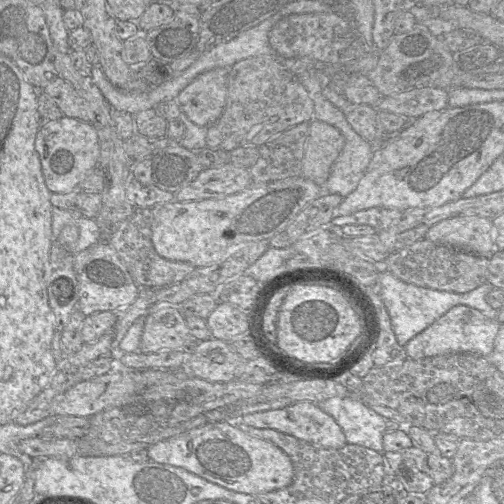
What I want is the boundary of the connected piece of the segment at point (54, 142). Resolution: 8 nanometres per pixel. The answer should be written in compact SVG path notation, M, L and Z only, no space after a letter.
M63 115L59 119L50 121L50 122L46 123L45 125L42 125L36 134L34 145L35 145L36 152L38 153L38 156L40 159L42 173L44 176L44 181L45 181L46 187L48 188L48 190L51 193L69 193L72 191L82 191L82 190L77 190L79 183L87 176L87 174L90 171L92 171L95 167L97 167L98 163L99 163L100 147L99 147L98 135L97 135L95 128L93 127L93 125L91 123L84 122L84 121L76 119L76 118L67 117L67 116Z

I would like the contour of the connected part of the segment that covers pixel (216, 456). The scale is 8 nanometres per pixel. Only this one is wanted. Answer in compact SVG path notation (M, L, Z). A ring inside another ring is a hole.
M232 421L209 422L147 450L151 461L182 467L229 490L255 496L289 486L295 476L292 460L281 448L247 434Z

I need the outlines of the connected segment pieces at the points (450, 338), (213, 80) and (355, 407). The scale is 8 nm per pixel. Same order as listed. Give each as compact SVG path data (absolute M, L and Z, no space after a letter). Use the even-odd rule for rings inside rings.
M465 305L451 308L424 331L412 338L404 349L408 358L419 360L447 353L472 353L489 357L494 349L494 341L498 334L500 323L490 319L477 309Z
M215 68L197 76L177 96L183 113L193 123L208 127L223 113L229 68Z
M353 396L334 397L316 403L339 424L348 444L384 453L386 419Z

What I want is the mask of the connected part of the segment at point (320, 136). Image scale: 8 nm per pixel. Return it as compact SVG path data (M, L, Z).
M310 121L302 160L302 176L325 187L331 167L344 145L345 137L338 128L323 121Z

